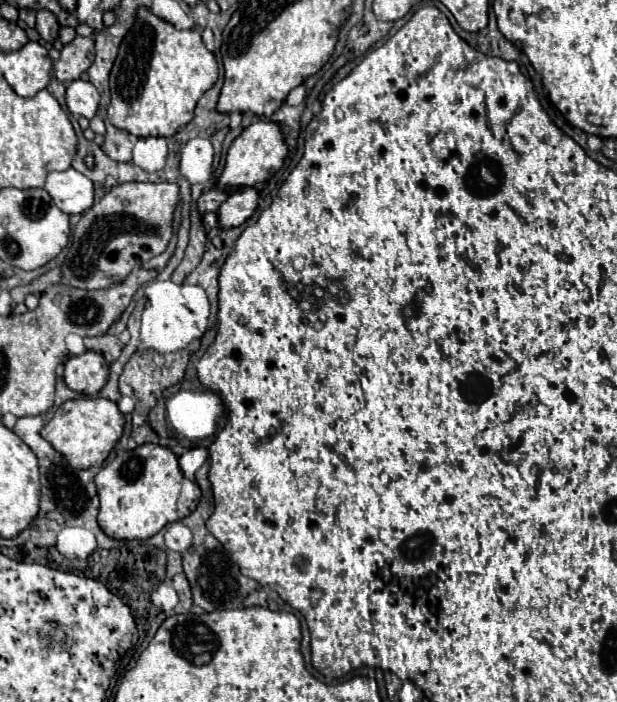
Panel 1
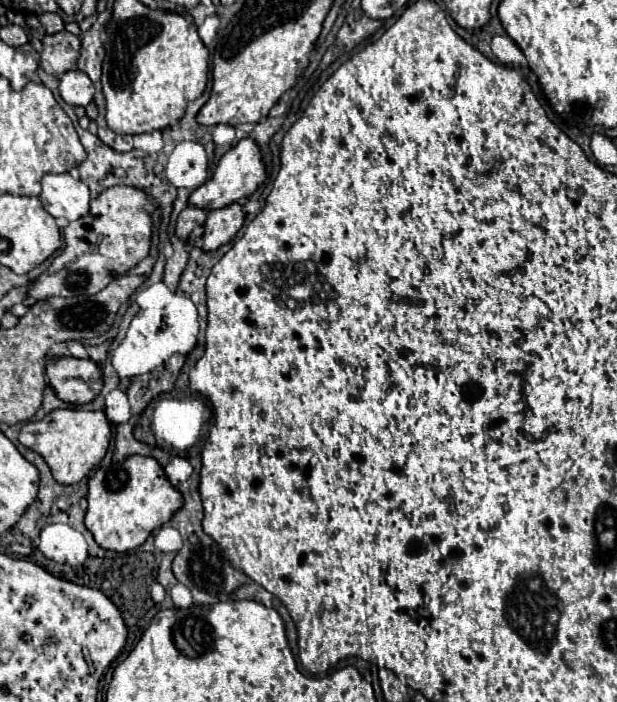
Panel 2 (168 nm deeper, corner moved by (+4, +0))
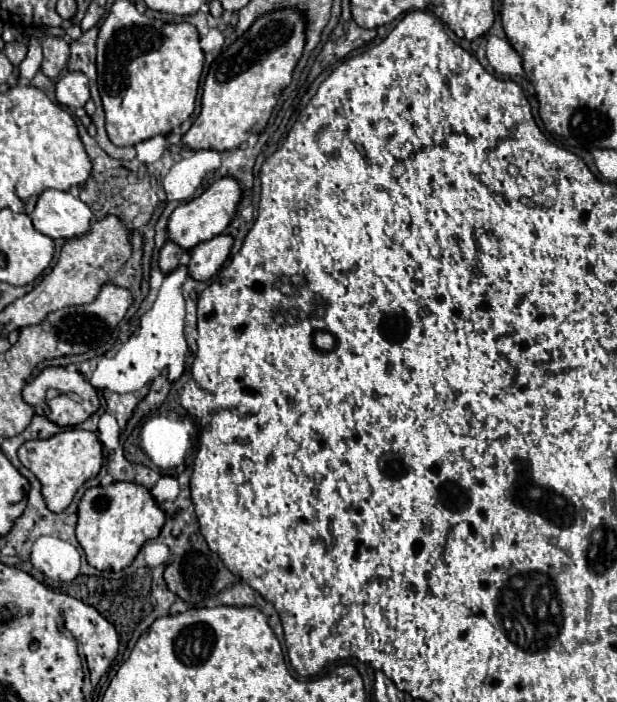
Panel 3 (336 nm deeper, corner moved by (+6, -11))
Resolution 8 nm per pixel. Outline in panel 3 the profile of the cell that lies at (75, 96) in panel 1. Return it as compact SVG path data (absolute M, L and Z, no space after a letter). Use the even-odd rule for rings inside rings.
M66 71L56 83L56 99L60 105L70 109L84 107L90 99L88 77L80 71Z

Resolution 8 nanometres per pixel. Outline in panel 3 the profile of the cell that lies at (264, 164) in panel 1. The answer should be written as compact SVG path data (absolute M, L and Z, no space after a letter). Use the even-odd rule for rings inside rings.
M226 175L218 181L214 181L198 199L192 199L188 203L182 203L174 209L174 213L170 215L170 225L168 225L168 237L178 243L184 249L192 249L194 245L212 239L214 235L220 235L228 223L232 221L238 203L242 201L242 185L238 179L234 179L232 175Z

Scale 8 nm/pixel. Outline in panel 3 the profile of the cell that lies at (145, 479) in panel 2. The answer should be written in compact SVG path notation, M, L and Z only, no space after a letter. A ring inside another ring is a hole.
M116 481L108 487L90 487L78 505L76 539L82 545L86 559L92 567L106 571L122 571L128 567L142 545L160 535L166 513L154 501L150 489L136 481Z

